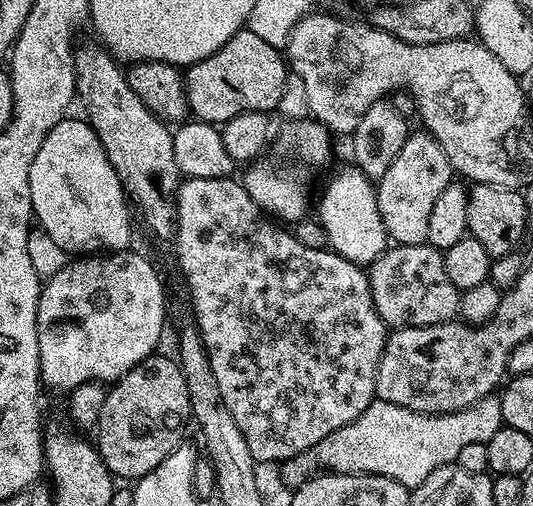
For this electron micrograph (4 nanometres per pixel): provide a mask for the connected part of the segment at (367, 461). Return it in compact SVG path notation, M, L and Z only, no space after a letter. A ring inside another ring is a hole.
M491 394L464 410L431 414L413 412L404 406L375 398L360 418L348 422L348 426L340 426L340 430L332 430L328 438L316 442L310 451L285 461L281 465L282 480L287 484L287 489L293 490L319 470L364 472L368 476L392 478L412 490L420 486L432 470L455 463L464 446L471 442L488 443L492 434L504 427L501 401L501 395Z

